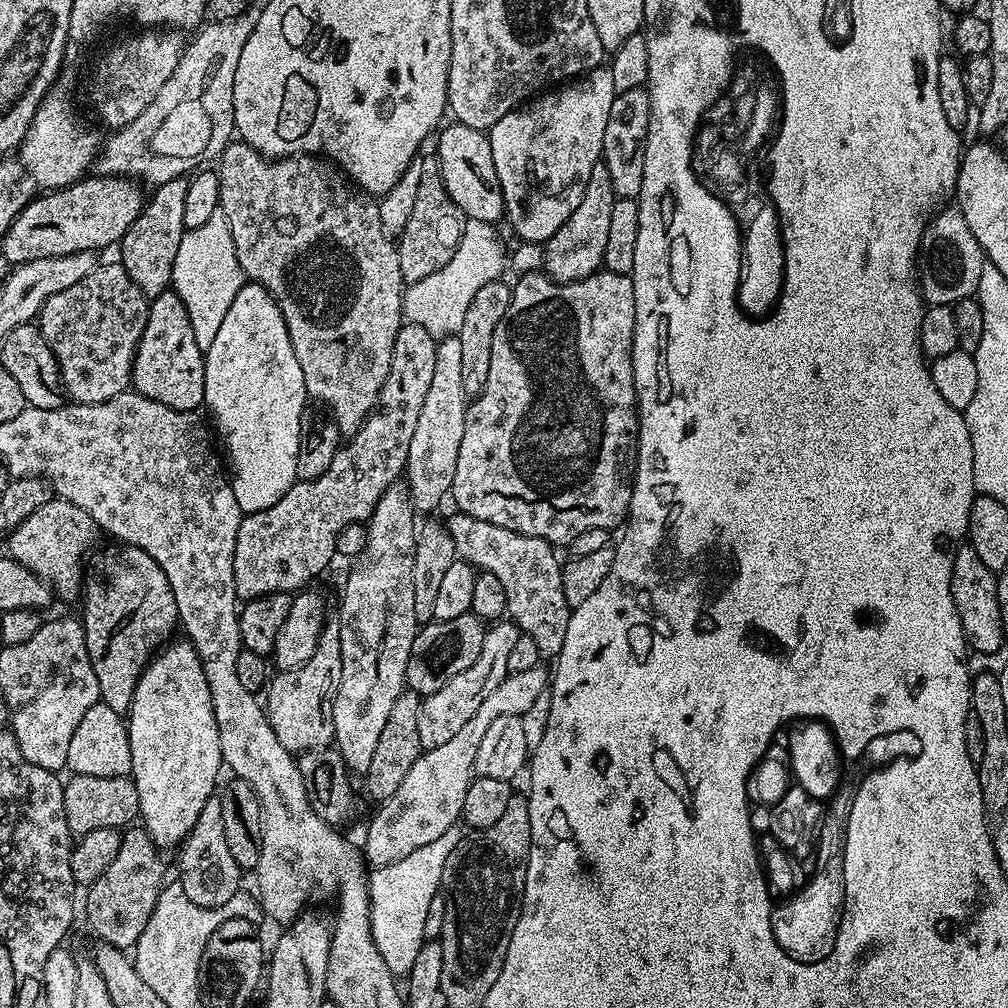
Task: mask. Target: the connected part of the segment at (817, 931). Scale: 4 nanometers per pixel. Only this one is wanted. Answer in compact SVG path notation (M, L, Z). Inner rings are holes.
M784 716L780 724L775 724L772 732L768 732L768 740L764 740L764 748L760 748L760 756L752 760L748 772L744 772L744 816L748 816L748 837L752 840L752 856L756 856L756 872L760 872L760 884L770 890L776 890L783 884L808 884L801 892L796 892L792 900L788 900L779 908L775 903L768 904L768 940L776 944L776 952L784 956L784 960L792 960L792 964L800 964L800 968L816 968L820 964L828 964L836 952L836 944L840 944L840 932L844 932L844 920L848 916L848 832L852 832L852 812L856 812L856 800L860 800L860 792L864 792L864 784L872 780L872 776L880 776L880 772L888 772L896 768L896 764L917 764L920 756L924 756L924 740L920 740L920 732L913 728L892 728L889 732L876 732L876 736L868 736L857 752L848 752L844 744L840 744L840 732L836 732L836 724L828 720L828 716ZM816 768L848 768L845 772L836 772L832 780L836 783L836 797L827 804L826 801L816 801L816 791L820 784L816 781Z

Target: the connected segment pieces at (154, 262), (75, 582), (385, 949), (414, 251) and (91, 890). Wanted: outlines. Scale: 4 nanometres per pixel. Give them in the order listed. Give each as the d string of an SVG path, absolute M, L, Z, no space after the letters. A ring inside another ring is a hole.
M176 176L173 180L155 185L138 218L134 218L130 230L126 230L126 234L120 239L119 263L124 265L126 274L130 274L134 286L138 286L138 290L142 290L149 298L169 291L174 258L178 258L178 246L186 231L182 213L187 185L188 180L184 176Z
M53 498L44 503L13 531L7 540L11 559L26 566L30 571L48 583L66 602L79 599L83 589L83 565L98 529L94 518L80 506Z
M454 826L427 846L418 846L414 854L406 854L406 858L371 873L372 939L393 977L403 977L410 966L414 966L414 958L418 958L418 950L424 940L426 910L429 909L430 900L441 891L440 879L446 858L461 839L462 832Z
M428 154L419 163L422 166L422 179L418 182L418 194L414 194L414 211L410 213L410 218L406 218L404 231L398 237L398 262L405 285L430 278L430 274L442 270L442 266L454 258L454 250L458 250L466 219L464 212L454 206L450 194L446 194L435 155Z
M129 827L121 835L118 854L114 858L114 862L110 862L110 866L106 866L106 870L102 870L102 874L93 884L87 885L88 901L85 904L83 901L82 912L88 915L89 926L101 936L99 939L103 943L128 950L141 940L140 935L151 918L156 899L159 898L162 881L165 879L165 877L163 878L164 864L160 861L160 856L162 856L161 849L157 848L156 843L148 837L148 833L144 831L143 827Z

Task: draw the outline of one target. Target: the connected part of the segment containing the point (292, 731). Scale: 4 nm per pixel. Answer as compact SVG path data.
M329 617L319 636L319 646L314 650L313 657L304 665L290 668L288 671L277 671L267 685L268 704L266 700L266 715L274 734L278 734L278 742L288 752L303 754L324 750L335 741L334 722L331 718L329 699L334 692L334 682L342 678L342 646L340 642L340 622L337 617Z

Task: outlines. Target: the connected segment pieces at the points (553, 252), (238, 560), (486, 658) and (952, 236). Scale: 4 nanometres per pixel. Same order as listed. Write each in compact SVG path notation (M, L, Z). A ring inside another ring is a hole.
M601 162L592 165L590 178L584 181L584 197L576 204L574 214L543 245L543 271L549 280L557 284L573 284L585 280L595 272L601 271L606 250L606 233L610 230L610 214L617 200L614 182L610 182L610 170Z
M411 322L401 323L398 336L394 338L394 346L392 347L390 374L382 386L378 402L367 420L364 421L363 426L347 442L341 443L340 448L334 454L334 462L330 462L330 470L326 470L326 474L322 474L313 480L301 480L293 484L290 490L286 490L286 494L282 494L282 498L278 498L278 502L274 502L274 506L270 506L266 510L249 512L241 519L238 538L234 546L234 586L236 587L236 595L241 601L247 602L256 599L258 596L268 596L271 592L296 594L307 589L309 587L308 583L315 576L322 575L327 570L328 563L331 560L335 561L337 559L336 543L338 542L338 534L342 534L342 530L346 530L346 526L364 524L368 521L372 516L374 506L378 506L378 498L382 498L384 491L405 475L408 467L408 455L410 454L410 438L414 438L414 429L418 427L418 414L422 410L422 402L426 402L426 393L430 391L430 382L434 378L434 358L436 357L437 343L437 337L431 336L422 326Z
M496 622L489 628L492 629L489 632L487 629L483 633L474 666L462 670L462 674L454 674L454 678L450 678L450 682L446 682L442 690L421 699L418 710L418 738L421 749L442 746L442 742L454 738L454 734L458 734L458 730L462 730L462 726L466 726L466 722L474 718L478 706L482 706L482 702L486 702L488 695L508 676L506 661L510 658L514 644L518 642L522 633L511 622Z
M955 207L947 208L929 220L924 227L924 236L920 239L918 287L921 297L929 305L951 306L973 295L986 262L985 254L978 246L978 238L974 238L974 234L970 234L970 226L966 226L966 218Z

